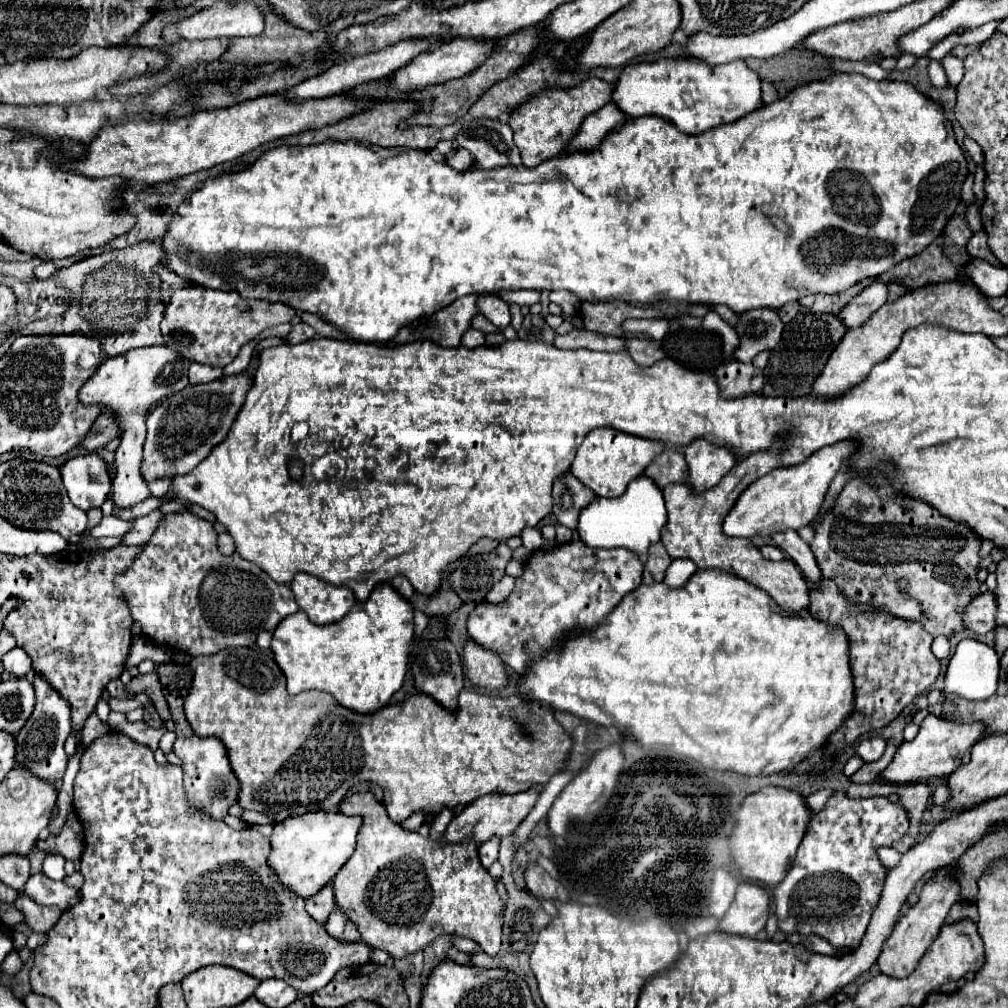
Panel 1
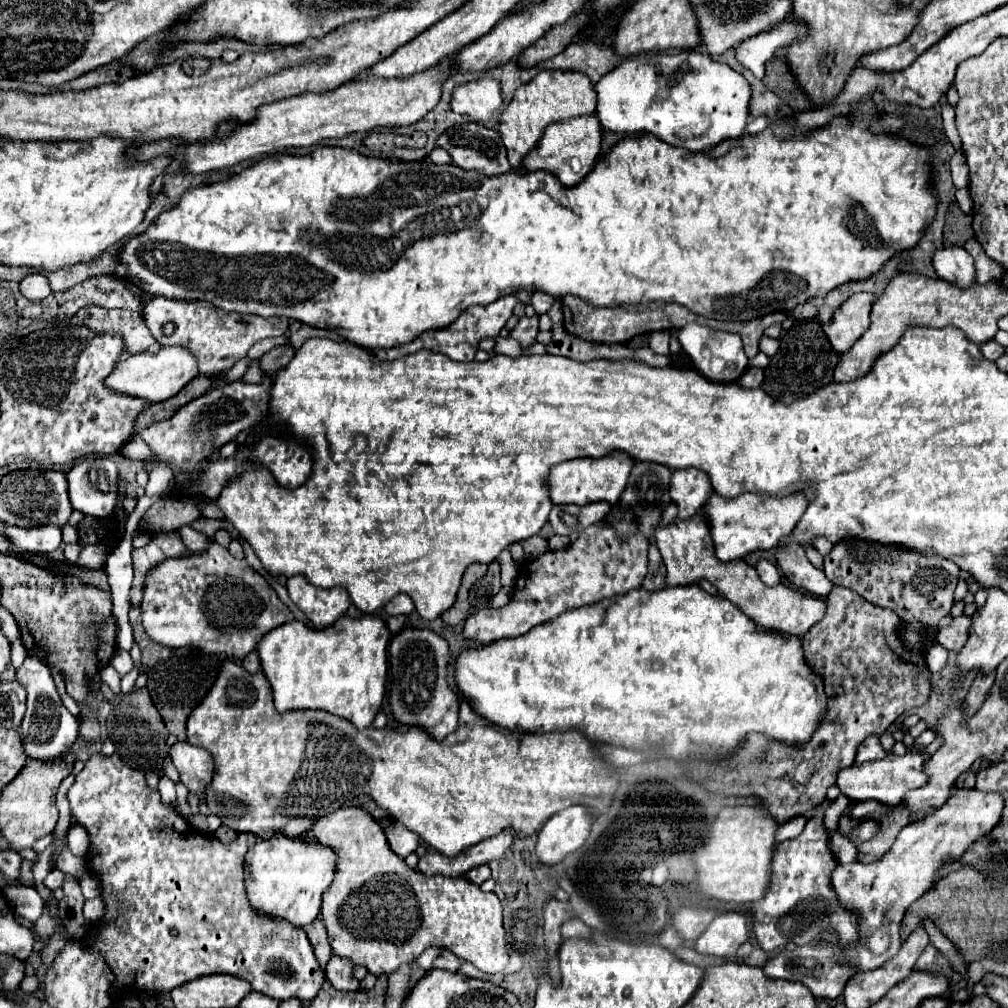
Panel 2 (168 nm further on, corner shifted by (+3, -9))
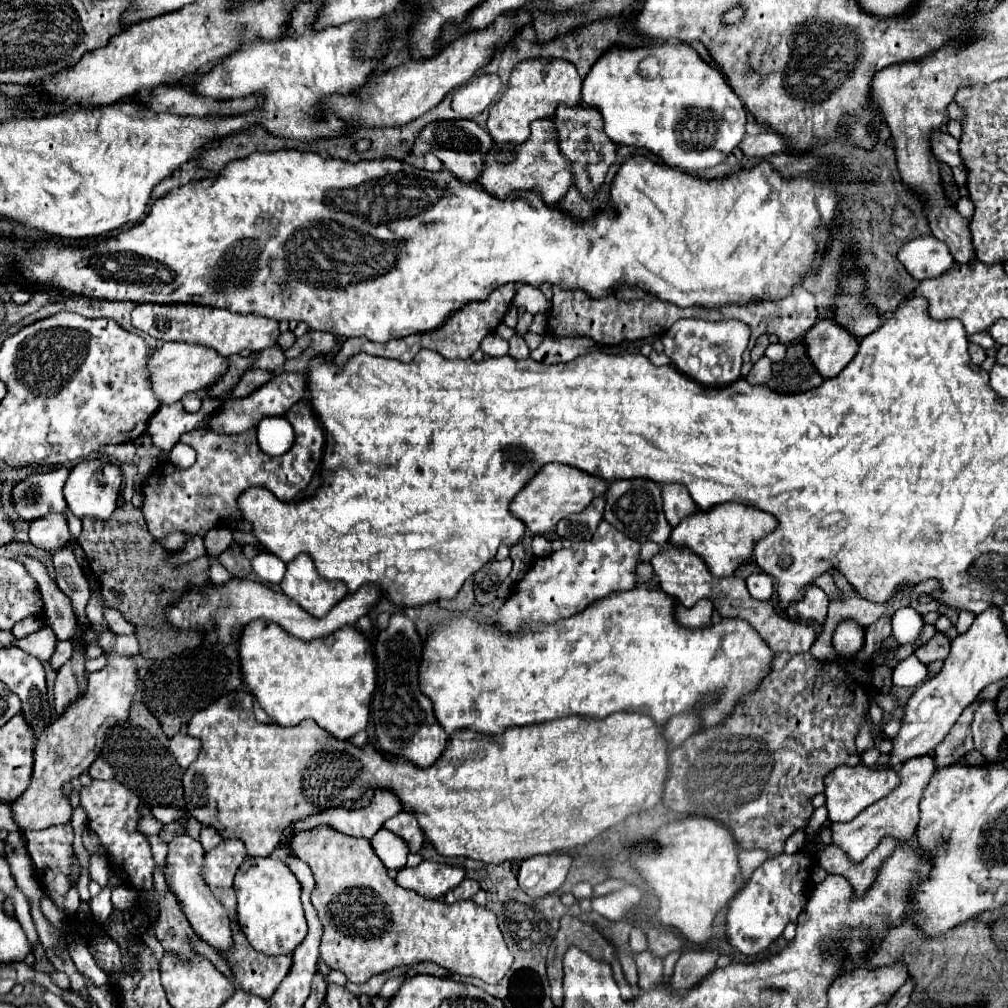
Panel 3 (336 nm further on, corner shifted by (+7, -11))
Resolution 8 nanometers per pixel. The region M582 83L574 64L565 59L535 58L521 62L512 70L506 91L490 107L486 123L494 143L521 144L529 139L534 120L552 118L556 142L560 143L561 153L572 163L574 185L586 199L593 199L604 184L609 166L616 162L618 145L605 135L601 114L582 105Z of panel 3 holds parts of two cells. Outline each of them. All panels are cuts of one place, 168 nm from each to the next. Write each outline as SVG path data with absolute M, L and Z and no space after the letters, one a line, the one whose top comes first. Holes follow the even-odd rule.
M535 58L521 62L512 70L505 92L490 107L487 117L487 131L494 143L526 142L531 135L531 123L534 120L555 117L561 105L575 108L582 105L583 79L577 73L574 64L560 58Z
M561 105L552 117L556 128L556 142L560 143L561 153L572 163L574 185L586 199L596 197L596 192L604 184L609 166L616 162L617 143L605 135L601 114L584 105L569 108Z

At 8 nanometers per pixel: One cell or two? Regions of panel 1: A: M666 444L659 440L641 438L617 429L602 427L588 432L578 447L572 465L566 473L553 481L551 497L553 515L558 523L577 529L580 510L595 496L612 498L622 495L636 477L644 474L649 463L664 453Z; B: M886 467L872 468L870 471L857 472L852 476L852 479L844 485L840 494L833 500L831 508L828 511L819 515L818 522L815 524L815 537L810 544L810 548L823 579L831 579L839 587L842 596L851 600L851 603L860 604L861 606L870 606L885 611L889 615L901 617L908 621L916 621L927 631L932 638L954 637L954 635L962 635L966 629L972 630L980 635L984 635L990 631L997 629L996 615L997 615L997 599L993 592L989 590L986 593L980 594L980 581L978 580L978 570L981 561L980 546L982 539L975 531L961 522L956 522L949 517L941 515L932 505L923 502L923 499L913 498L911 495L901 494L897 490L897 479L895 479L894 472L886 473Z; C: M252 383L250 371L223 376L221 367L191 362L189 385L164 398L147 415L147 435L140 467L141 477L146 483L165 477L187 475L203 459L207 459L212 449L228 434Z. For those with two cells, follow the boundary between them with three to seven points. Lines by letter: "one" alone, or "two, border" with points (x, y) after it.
A: two, border (569, 469), (582, 482), (595, 495)
B: two, border (980, 594), (964, 609), (962, 618), (967, 628)
C: two, border (222, 376), (210, 382), (189, 384)

